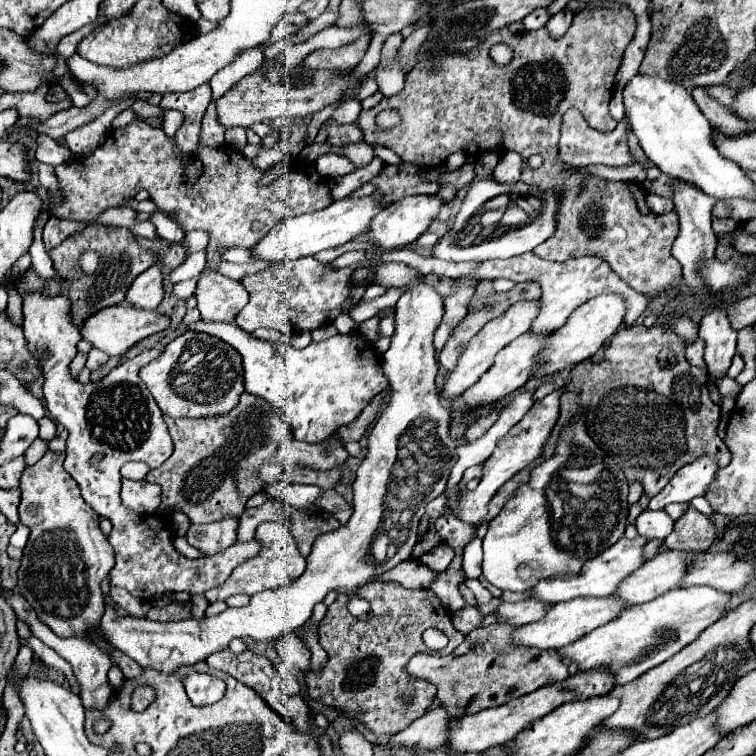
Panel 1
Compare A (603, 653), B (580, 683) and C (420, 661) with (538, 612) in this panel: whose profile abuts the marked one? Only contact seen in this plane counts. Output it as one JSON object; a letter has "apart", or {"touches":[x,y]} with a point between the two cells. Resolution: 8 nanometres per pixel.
{"A":"apart","B":"apart","C":{"touches":[509,622]}}

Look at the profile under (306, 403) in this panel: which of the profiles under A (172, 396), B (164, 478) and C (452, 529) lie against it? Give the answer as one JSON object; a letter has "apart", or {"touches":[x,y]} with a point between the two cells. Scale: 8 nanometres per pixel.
{"A":{"touches":[231,346]},"B":{"touches":[274,409]},"C":"apart"}

